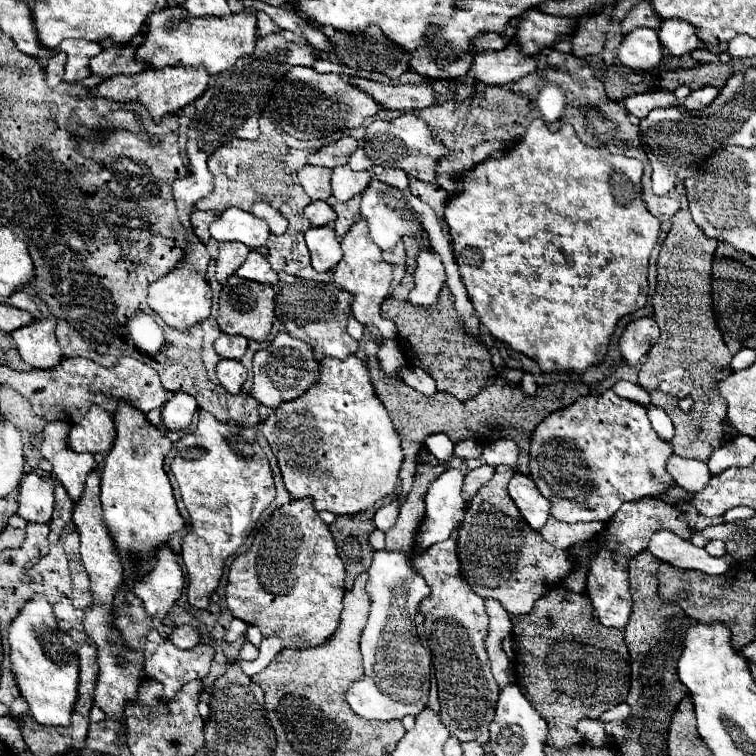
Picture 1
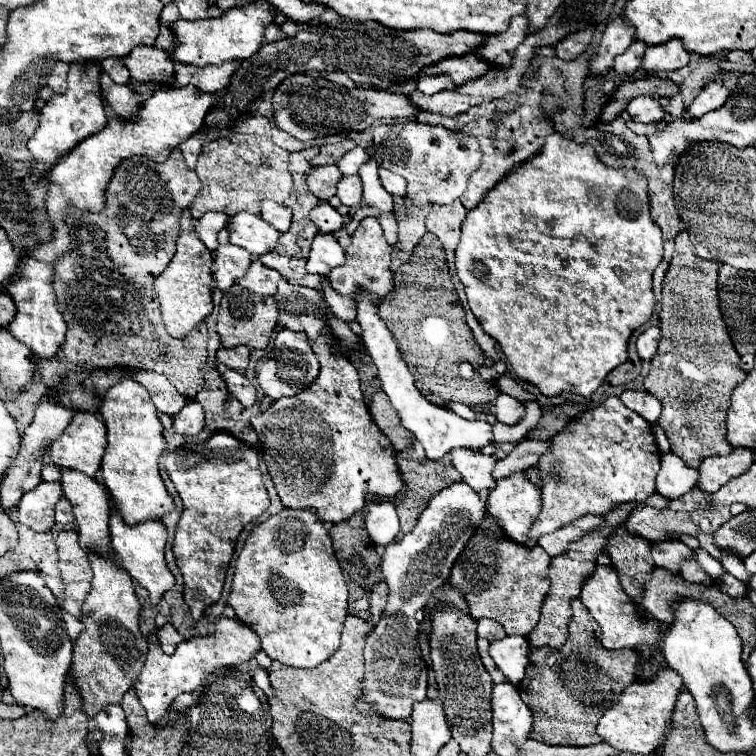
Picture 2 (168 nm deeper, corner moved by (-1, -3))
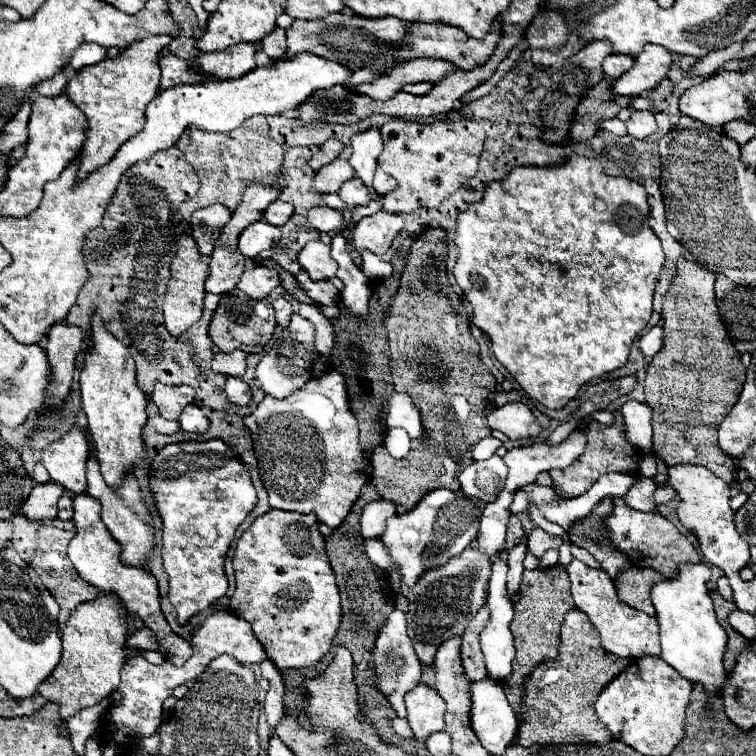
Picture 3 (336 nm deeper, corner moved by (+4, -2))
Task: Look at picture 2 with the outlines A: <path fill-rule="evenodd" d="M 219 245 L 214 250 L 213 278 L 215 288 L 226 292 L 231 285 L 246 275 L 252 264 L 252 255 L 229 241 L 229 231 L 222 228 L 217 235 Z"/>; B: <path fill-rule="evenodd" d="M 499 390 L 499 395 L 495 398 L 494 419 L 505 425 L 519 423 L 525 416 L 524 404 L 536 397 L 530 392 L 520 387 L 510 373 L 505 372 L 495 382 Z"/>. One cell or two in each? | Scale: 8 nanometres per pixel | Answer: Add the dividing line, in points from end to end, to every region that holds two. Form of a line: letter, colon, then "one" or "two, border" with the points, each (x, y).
A: one
B: two, border (499, 392), (509, 394), (523, 404)

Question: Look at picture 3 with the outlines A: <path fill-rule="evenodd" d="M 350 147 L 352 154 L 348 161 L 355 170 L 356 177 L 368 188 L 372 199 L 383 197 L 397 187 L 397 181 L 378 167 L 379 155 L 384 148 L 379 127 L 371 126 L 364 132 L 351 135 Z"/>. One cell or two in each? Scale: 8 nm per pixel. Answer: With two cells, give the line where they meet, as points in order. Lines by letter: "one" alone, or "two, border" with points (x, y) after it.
A: two, border (377, 166), (373, 172), (371, 186), (380, 195)

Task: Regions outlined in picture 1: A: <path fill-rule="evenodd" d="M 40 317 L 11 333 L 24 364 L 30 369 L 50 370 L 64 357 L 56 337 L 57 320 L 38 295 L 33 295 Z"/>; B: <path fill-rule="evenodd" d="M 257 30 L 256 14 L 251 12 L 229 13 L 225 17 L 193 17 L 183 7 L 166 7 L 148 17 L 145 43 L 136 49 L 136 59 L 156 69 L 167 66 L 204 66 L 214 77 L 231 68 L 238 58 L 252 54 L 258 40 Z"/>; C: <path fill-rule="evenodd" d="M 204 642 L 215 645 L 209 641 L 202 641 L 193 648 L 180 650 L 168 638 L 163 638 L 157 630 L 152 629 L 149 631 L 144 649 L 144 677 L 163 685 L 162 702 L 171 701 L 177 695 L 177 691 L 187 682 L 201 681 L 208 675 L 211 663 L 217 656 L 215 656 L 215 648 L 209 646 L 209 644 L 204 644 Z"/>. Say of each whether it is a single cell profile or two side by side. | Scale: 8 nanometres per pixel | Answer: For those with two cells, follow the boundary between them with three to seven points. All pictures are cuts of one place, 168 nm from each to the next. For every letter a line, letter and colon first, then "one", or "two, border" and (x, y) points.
A: one
B: one
C: one

